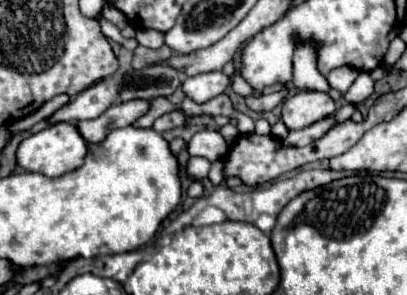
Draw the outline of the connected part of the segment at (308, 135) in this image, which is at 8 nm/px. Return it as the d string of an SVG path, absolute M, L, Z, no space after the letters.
M327 116L307 128L301 128L301 130L291 130L289 136L283 140L285 144L289 146L307 146L315 140L319 140L323 134L327 134L331 128L335 128L339 122L335 120L335 116Z

